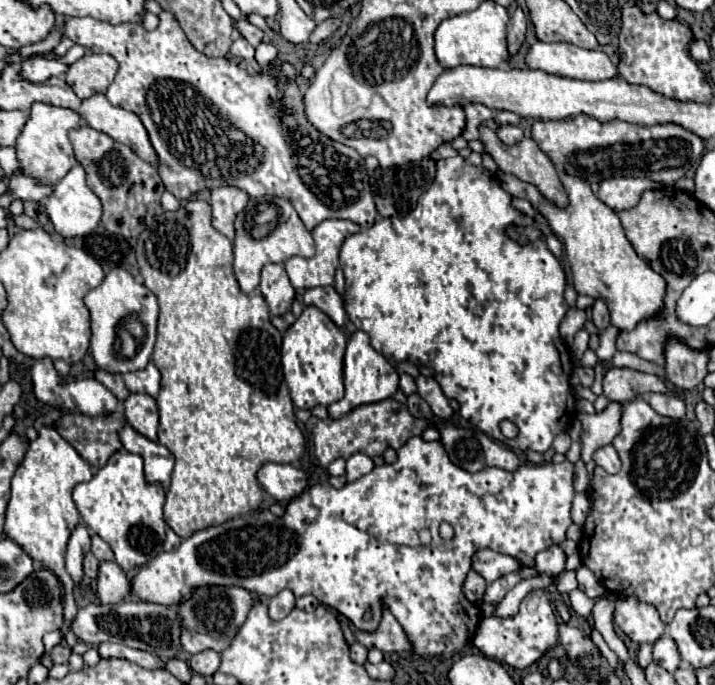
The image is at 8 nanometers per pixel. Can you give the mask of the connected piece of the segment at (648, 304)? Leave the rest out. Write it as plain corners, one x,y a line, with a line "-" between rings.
499,174
499,184
505,192
515,198
529,200
537,208
545,210
545,218
549,220
551,230
565,244
565,252
573,270
575,290
579,294
603,300
611,312
611,326
615,326
619,332
631,332
639,322
659,318
663,314
663,300
667,290
665,278
637,256
623,234
619,216
593,194
585,180
573,180
573,176
563,174
561,182
569,196
569,206
563,210
547,202
535,186
525,184
517,176

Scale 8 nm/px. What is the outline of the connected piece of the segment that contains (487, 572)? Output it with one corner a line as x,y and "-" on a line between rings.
479,550
473,556
473,570
477,570
487,582
493,582
509,572
521,568
521,562
515,556
493,552
493,550

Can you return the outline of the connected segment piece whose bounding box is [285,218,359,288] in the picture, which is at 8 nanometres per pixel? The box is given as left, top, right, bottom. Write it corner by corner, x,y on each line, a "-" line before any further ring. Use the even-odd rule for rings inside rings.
323,220
321,224
317,224
313,228
313,240
315,240
315,256
313,258
301,258
301,256
293,256
285,262
285,270
289,274
289,280
293,284
293,288
315,288
315,286
331,286
333,284
333,276
335,270
339,266
339,248
343,244
343,240
351,234
355,234
359,230
359,226
351,220

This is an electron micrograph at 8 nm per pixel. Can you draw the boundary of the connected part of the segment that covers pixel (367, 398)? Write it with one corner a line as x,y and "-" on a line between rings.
357,330
347,342
343,376
345,376
345,396
327,408
329,418
333,418
333,420
343,418
345,414
349,414
353,408
357,408
361,404
371,404
371,402
381,402
385,398
391,398
395,394
395,390
399,388
399,374
397,374
395,366
389,364
379,352
375,352
371,348
369,336
361,330

